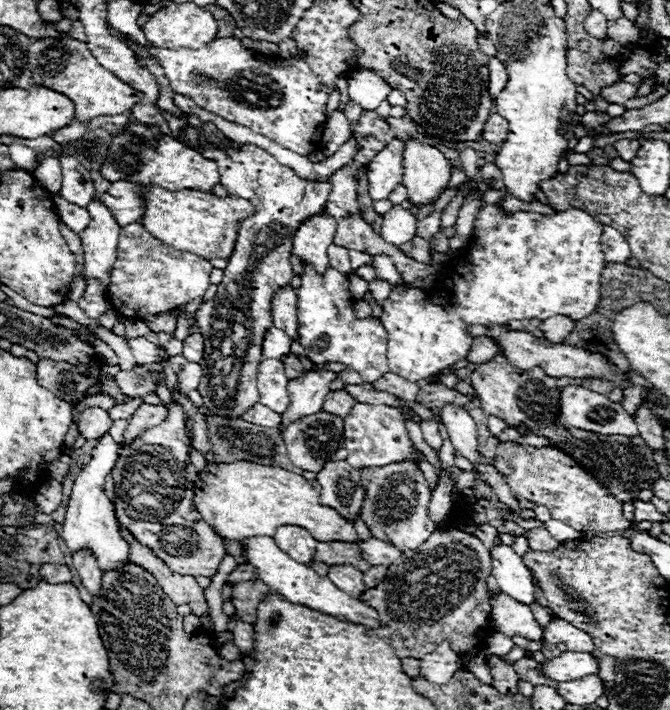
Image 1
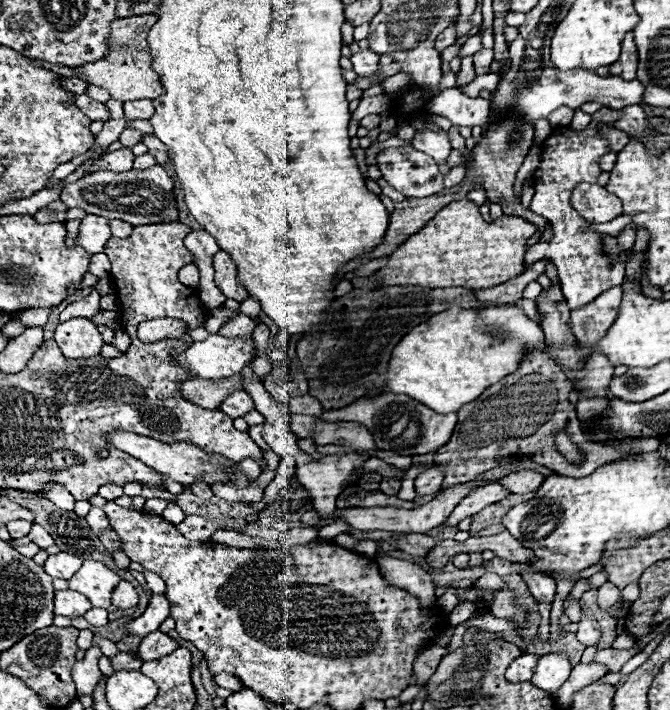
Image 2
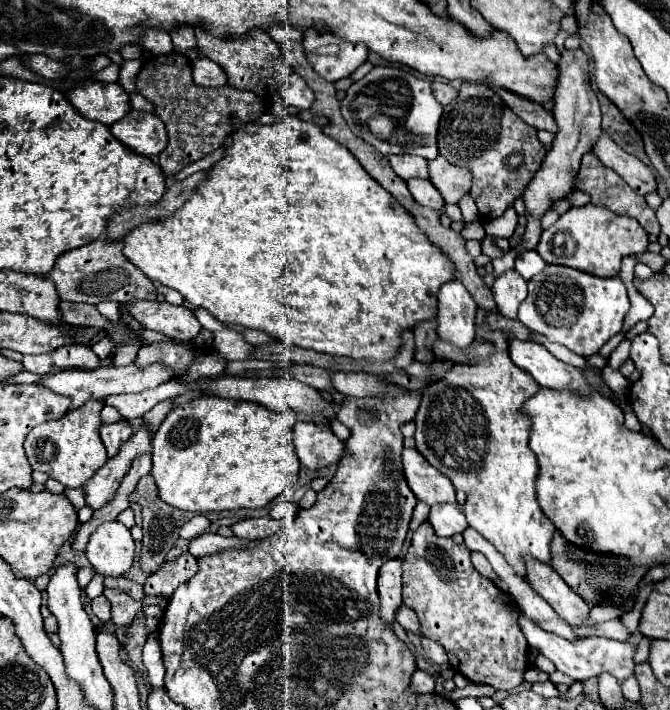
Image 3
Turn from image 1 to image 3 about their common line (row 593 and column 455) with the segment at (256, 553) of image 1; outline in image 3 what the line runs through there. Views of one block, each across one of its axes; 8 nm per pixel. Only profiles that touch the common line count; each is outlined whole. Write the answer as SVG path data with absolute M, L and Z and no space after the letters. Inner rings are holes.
M458 278L444 284L438 292L438 336L468 348L476 338L476 310L476 300Z

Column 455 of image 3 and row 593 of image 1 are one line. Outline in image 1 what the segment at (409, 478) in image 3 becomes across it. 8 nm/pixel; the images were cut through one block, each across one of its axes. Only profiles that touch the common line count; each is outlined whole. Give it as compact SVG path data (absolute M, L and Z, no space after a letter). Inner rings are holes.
M490 592L492 612L488 618L490 630L506 636L522 636L526 640L542 640L542 630L526 604L510 600L502 592Z

